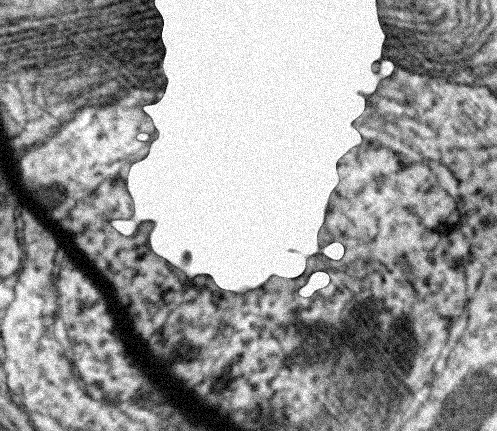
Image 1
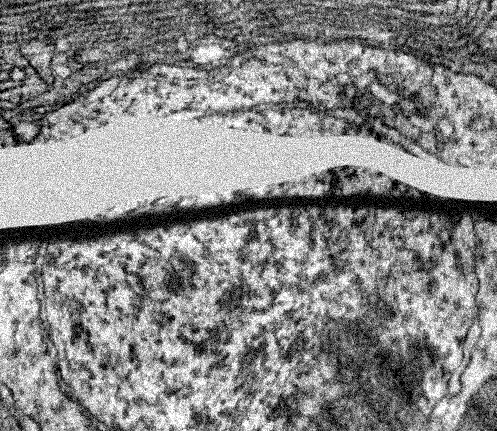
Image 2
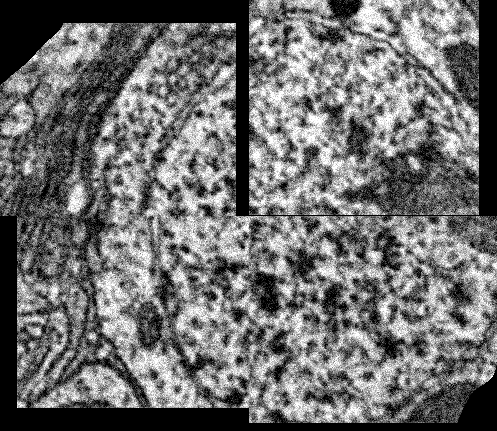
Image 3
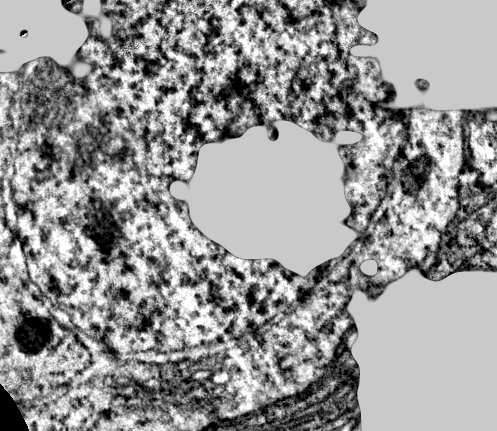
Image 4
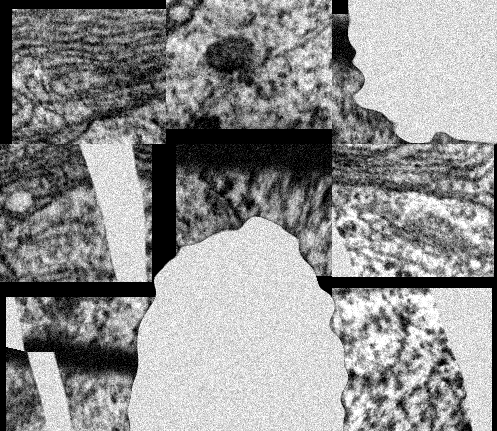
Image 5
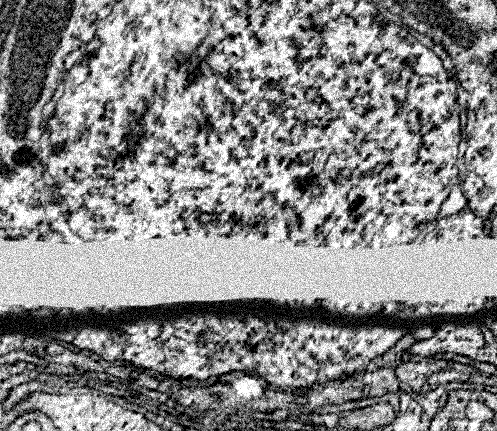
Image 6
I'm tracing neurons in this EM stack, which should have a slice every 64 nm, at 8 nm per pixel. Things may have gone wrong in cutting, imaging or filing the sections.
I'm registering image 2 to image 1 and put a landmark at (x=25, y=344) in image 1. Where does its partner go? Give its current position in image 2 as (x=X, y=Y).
(x=10, y=337)

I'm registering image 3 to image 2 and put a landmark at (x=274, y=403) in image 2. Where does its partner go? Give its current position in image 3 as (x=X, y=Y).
(x=429, y=276)

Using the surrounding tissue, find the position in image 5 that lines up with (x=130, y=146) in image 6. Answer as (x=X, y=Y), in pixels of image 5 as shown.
(x=64, y=301)

